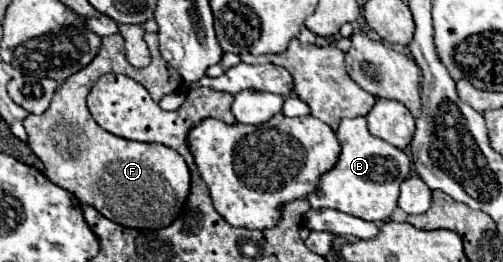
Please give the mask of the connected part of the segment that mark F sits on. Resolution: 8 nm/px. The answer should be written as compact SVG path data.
M147 32L143 38L151 52L151 64L135 68L125 58L125 42L121 34L103 36L99 54L79 74L73 74L59 86L51 106L41 114L29 114L23 126L29 134L29 146L35 156L45 164L45 178L63 190L71 192L81 204L97 208L105 218L127 228L163 228L169 226L181 212L189 194L189 168L185 160L163 144L145 144L119 138L103 130L89 114L85 104L93 84L109 72L125 74L143 84L153 100L161 100L165 94L177 92L183 78L177 70L171 70L159 54L157 34Z

